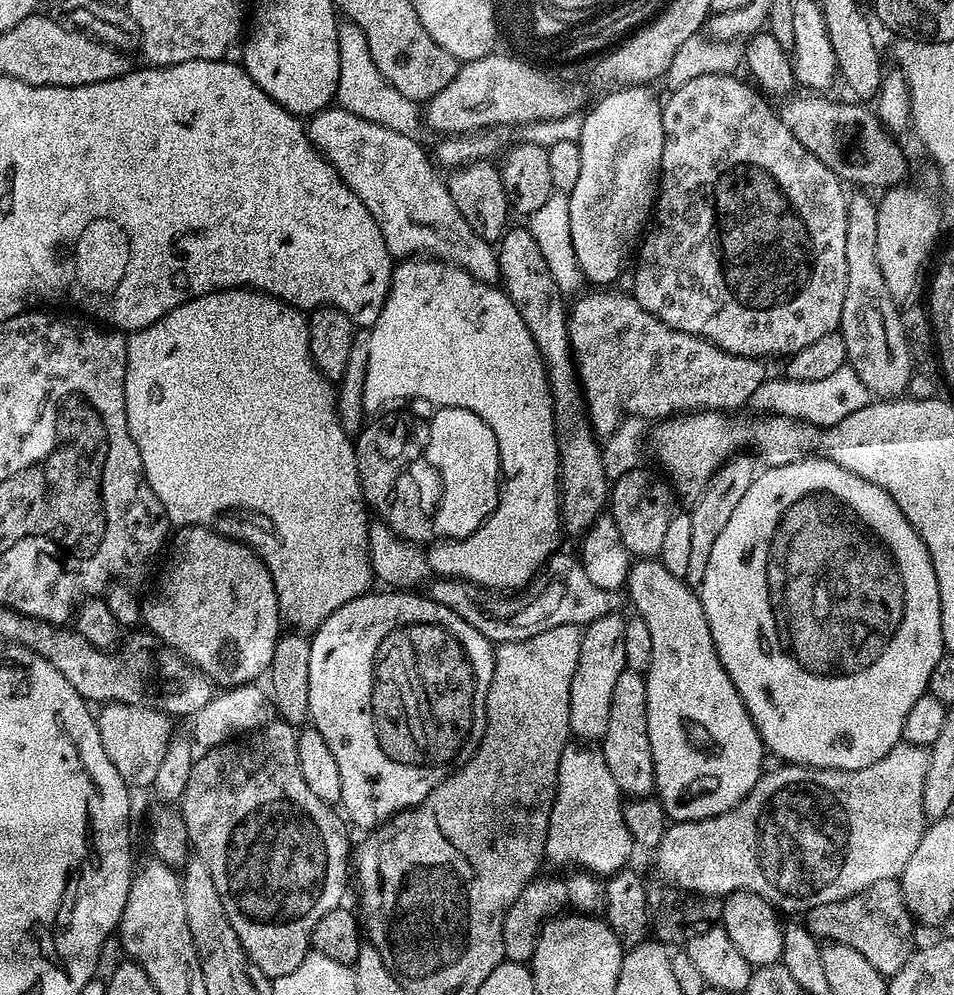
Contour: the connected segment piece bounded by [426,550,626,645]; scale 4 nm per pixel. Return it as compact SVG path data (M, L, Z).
M557 550L548 557L548 561L523 589L524 597L517 604L512 600L488 600L489 589L471 584L468 580L455 580L453 576L433 579L427 588L429 600L458 614L462 622L470 622L470 626L491 640L493 645L522 642L526 638L534 638L534 634L542 634L542 630L554 630L554 626L587 626L598 618L606 618L606 614L620 612L626 604L620 592L594 586L594 582L586 578L586 570L582 570L579 559L563 550Z

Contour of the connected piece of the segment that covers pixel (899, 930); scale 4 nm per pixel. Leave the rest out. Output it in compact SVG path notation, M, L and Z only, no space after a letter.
M899 879L879 880L874 882L874 886L870 886L845 900L813 906L813 908L808 909L806 919L808 919L806 927L812 935L824 942L850 946L851 949L858 950L858 954L862 954L862 958L866 958L866 962L870 962L870 966L874 966L874 970L878 970L886 978L890 978L898 970L902 970L902 966L906 966L906 962L914 951L914 943L912 944L914 917L908 911L904 901Z

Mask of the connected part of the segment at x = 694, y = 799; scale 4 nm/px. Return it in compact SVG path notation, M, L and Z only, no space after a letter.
M640 558L633 563L632 569L628 572L626 596L630 604L636 607L634 609L635 615L641 616L646 622L646 626L650 626L650 639L654 645L654 658L650 658L650 666L644 676L644 681L646 682L646 722L650 734L650 750L652 751L652 765L654 766L654 778L656 779L655 795L664 808L664 815L672 822L678 820L705 820L711 816L722 814L740 803L741 800L744 800L749 790L759 782L762 769L765 767L763 764L766 749L758 730L754 726L754 722L750 718L750 714L746 710L744 699L738 694L734 682L730 682L730 674L726 674L726 670L714 650L714 640L710 638L710 626L706 622L706 614L700 597L681 577L670 574L670 570L666 570L666 566L662 566L659 559L656 558Z

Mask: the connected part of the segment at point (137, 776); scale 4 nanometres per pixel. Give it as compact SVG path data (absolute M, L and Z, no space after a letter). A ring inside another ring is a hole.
M108 702L103 707L104 709L98 712L98 723L102 750L106 750L106 758L110 758L110 762L114 762L114 770L118 770L118 774L122 774L124 783L128 785L129 789L151 789L154 774L158 774L162 758L166 758L166 750L174 735L173 717L140 702L135 704Z

